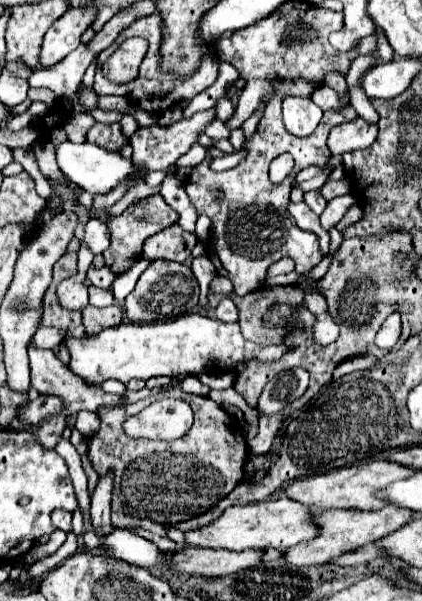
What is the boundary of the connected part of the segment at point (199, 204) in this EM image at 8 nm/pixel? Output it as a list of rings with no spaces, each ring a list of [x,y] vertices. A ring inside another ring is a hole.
[[[296,82],[296,84],[284,84],[276,86],[276,98],[266,106],[262,120],[258,122],[258,130],[254,138],[248,142],[248,156],[242,160],[236,168],[214,172],[210,170],[210,160],[204,160],[204,164],[196,166],[188,180],[184,180],[186,194],[190,202],[194,202],[198,216],[206,214],[214,224],[212,242],[208,248],[208,258],[216,266],[216,270],[222,276],[228,276],[234,282],[234,292],[244,296],[250,290],[256,290],[264,286],[268,278],[268,268],[284,256],[290,256],[295,260],[295,271],[304,278],[306,272],[310,272],[320,260],[322,254],[318,250],[318,238],[312,232],[300,230],[296,224],[288,218],[288,200],[290,190],[294,184],[296,174],[312,164],[324,166],[330,158],[330,150],[326,146],[326,138],[330,134],[330,128],[354,120],[358,114],[352,106],[344,110],[328,110],[324,112],[324,118],[320,126],[310,136],[294,136],[284,128],[280,104],[286,96],[312,96],[314,86],[310,82]],[[280,154],[292,154],[294,156],[294,170],[288,174],[288,178],[272,188],[272,182],[268,180],[268,166],[270,162]],[[224,192],[226,198],[222,204],[216,204],[216,194]]]

